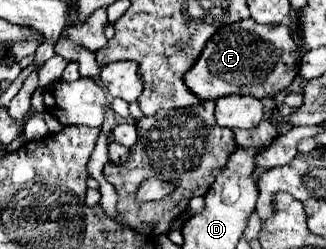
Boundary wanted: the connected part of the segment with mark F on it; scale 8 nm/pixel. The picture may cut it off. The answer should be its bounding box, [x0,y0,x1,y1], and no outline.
[187,18,297,100]

